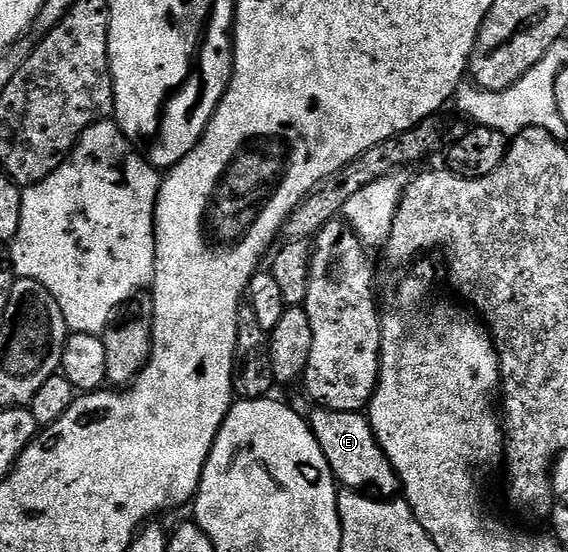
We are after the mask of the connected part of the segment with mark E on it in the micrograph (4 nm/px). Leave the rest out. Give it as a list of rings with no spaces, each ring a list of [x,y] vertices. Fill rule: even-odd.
[[[318,407],[308,420],[320,443],[320,451],[324,451],[324,459],[328,459],[328,467],[332,467],[334,479],[339,486],[355,491],[369,491],[378,499],[394,499],[399,496],[400,482],[396,471],[388,455],[384,455],[378,446],[374,428],[370,426],[370,418],[365,412],[331,413]]]

